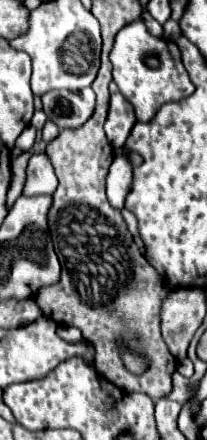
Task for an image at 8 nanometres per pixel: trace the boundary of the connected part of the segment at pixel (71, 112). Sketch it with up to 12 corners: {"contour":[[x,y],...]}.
{"contour":[[48,91],[44,113],[60,129],[94,113],[94,91]]}

